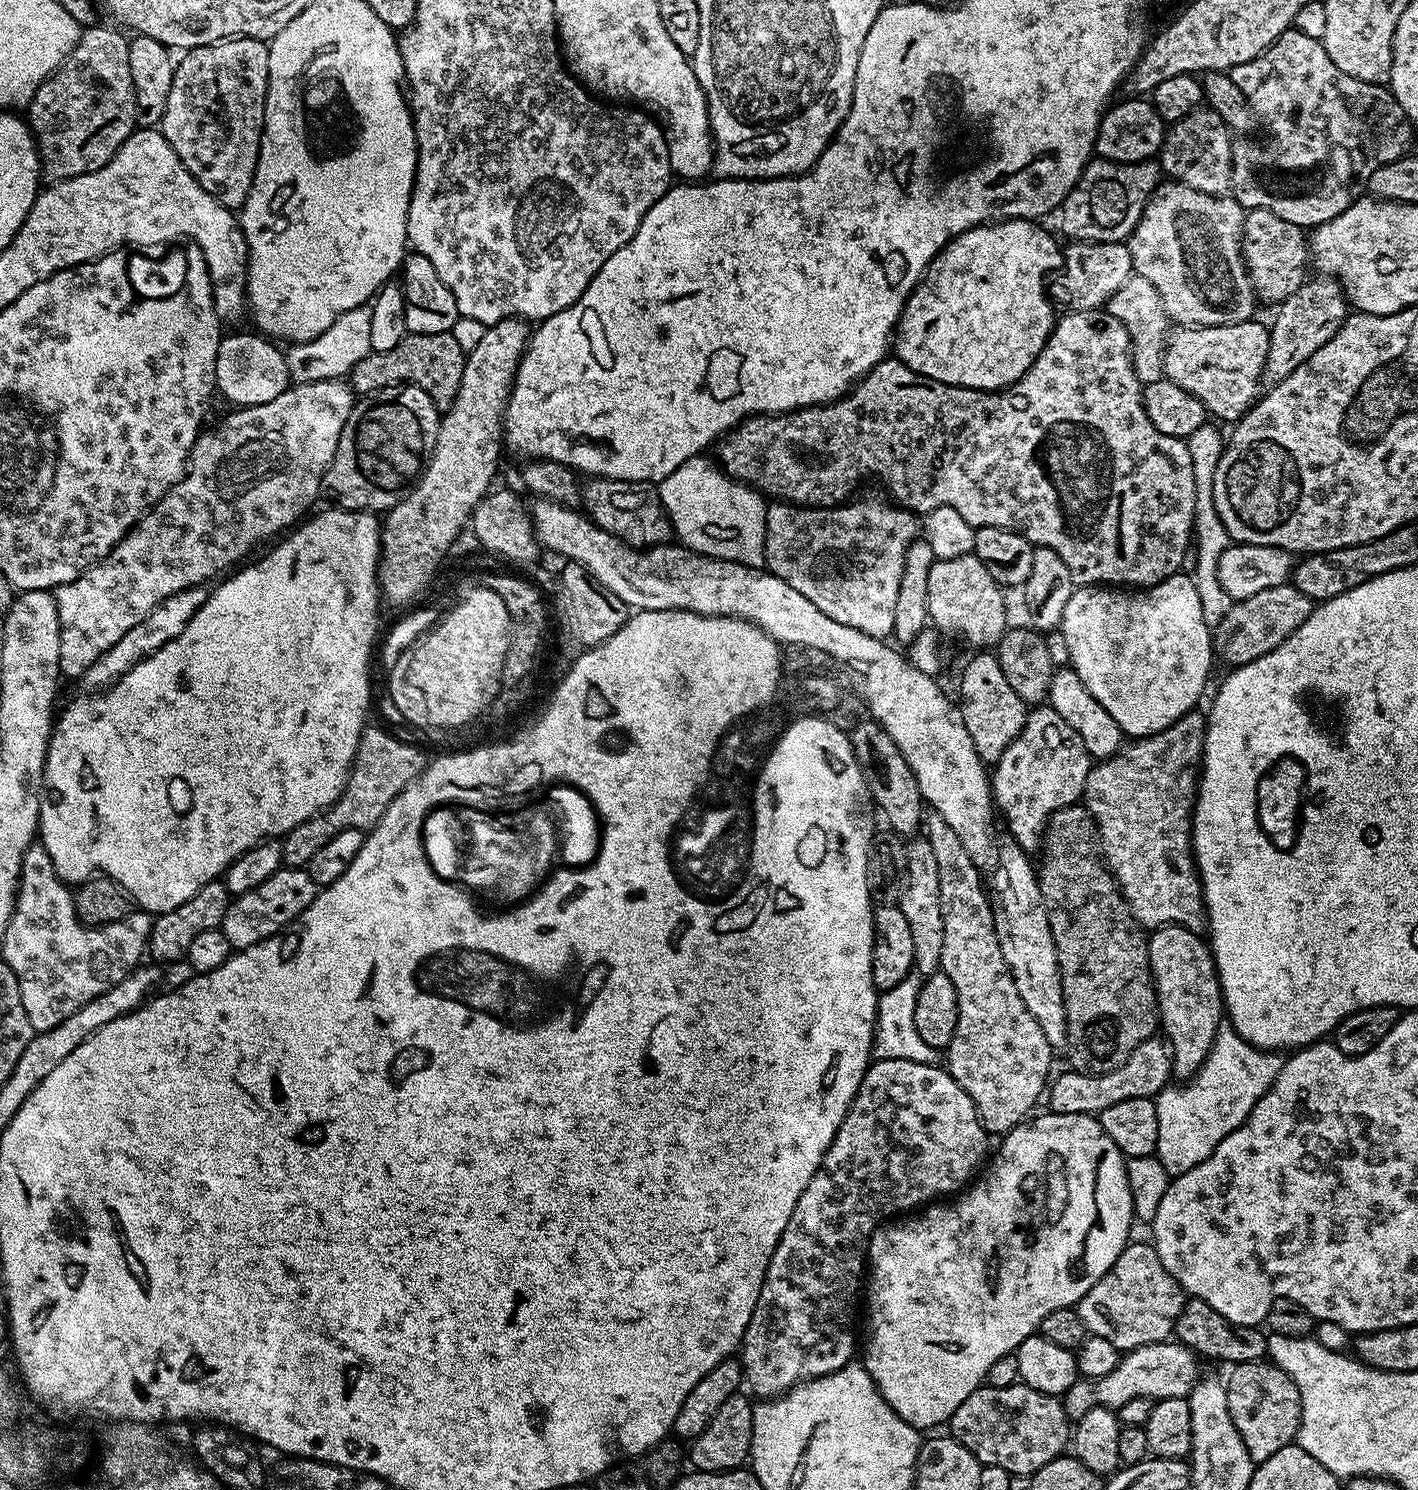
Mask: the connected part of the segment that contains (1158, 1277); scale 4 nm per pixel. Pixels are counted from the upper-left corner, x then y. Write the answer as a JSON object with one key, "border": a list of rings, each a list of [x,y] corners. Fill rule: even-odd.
{"border":[[[1132,1242],[1122,1250],[1112,1269],[1102,1278],[1098,1278],[1096,1285],[1080,1299],[1080,1303],[1075,1305],[1075,1310],[1091,1335],[1106,1338],[1106,1342],[1114,1342],[1114,1346],[1121,1350],[1131,1350],[1165,1343],[1173,1335],[1176,1320],[1184,1309],[1185,1299],[1183,1286],[1168,1273],[1166,1266],[1162,1266],[1162,1258],[1158,1258],[1155,1247],[1148,1242]]]}

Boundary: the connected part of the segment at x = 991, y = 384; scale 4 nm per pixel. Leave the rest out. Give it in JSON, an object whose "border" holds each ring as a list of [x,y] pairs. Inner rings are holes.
{"border":[[[998,220],[990,224],[980,224],[977,228],[966,230],[958,234],[930,263],[924,271],[924,277],[916,285],[914,291],[908,296],[907,302],[900,315],[900,323],[894,333],[894,356],[901,360],[910,370],[922,374],[931,380],[937,380],[950,386],[959,388],[973,388],[983,392],[998,392],[1002,388],[1008,388],[1014,382],[1018,382],[1026,370],[1030,370],[1032,363],[1042,354],[1046,342],[1052,333],[1054,315],[1052,316],[1052,304],[1044,293],[1044,276],[1051,272],[1059,273],[1064,266],[1064,254],[1062,244],[1059,244],[1046,229],[1043,223],[1035,220]]]}

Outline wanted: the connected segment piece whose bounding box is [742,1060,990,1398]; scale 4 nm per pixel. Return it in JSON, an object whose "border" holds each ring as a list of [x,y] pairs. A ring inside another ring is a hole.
{"border":[[[876,1060],[869,1063],[866,1074],[856,1091],[856,1097],[852,1099],[850,1110],[846,1114],[842,1126],[838,1126],[838,1134],[834,1134],[834,1142],[830,1142],[830,1150],[826,1150],[814,1178],[810,1178],[810,1186],[806,1186],[806,1190],[802,1190],[802,1198],[798,1198],[798,1206],[794,1206],[794,1214],[790,1214],[790,1222],[786,1222],[786,1230],[782,1230],[778,1246],[770,1258],[766,1278],[762,1282],[758,1302],[750,1314],[750,1322],[744,1331],[742,1376],[747,1387],[748,1384],[752,1387],[753,1393],[751,1392],[751,1395],[753,1397],[775,1398],[783,1396],[785,1392],[796,1387],[804,1380],[813,1380],[819,1376],[837,1372],[846,1367],[847,1364],[853,1363],[855,1356],[852,1355],[855,1352],[857,1355],[858,1352],[858,1340],[856,1344],[856,1303],[859,1300],[861,1303],[862,1300],[862,1277],[866,1272],[868,1239],[889,1218],[911,1213],[937,1198],[944,1198],[940,1196],[946,1195],[947,1192],[952,1192],[951,1194],[959,1193],[977,1175],[977,1173],[975,1174],[976,1167],[984,1160],[984,1151],[988,1148],[988,1140],[990,1140],[989,1133],[984,1130],[984,1124],[980,1120],[979,1114],[976,1113],[974,1102],[970,1102],[970,1094],[966,1094],[966,1090],[962,1090],[962,1086],[958,1086],[958,1082],[954,1082],[954,1078],[943,1067],[936,1064],[906,1062],[905,1060]]]}

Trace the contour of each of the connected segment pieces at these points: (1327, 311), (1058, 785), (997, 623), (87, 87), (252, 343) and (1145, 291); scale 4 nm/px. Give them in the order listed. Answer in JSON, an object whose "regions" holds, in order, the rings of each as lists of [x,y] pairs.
{"regions":[[[[1323,274],[1317,275],[1315,278],[1317,280],[1306,279],[1296,293],[1280,302],[1275,309],[1277,312],[1272,324],[1270,323],[1268,353],[1262,377],[1265,385],[1280,384],[1287,376],[1294,374],[1294,370],[1298,370],[1298,366],[1302,366],[1302,362],[1306,362],[1306,358],[1310,358],[1310,354],[1322,350],[1322,346],[1326,346],[1326,342],[1330,342],[1330,338],[1334,338],[1334,334],[1338,334],[1338,330],[1344,325],[1345,318],[1350,314],[1350,301],[1345,296],[1344,287],[1340,285],[1339,280]]],[[[1036,706],[1025,715],[1024,725],[1018,738],[1014,738],[1010,746],[1006,746],[1002,758],[990,772],[995,807],[1008,823],[1008,832],[1012,835],[1009,837],[1024,853],[1032,854],[1035,848],[1037,851],[1041,847],[1044,829],[1048,826],[1048,817],[1066,806],[1077,803],[1083,797],[1088,771],[1091,770],[1093,763],[1094,760],[1089,756],[1082,738],[1074,732],[1073,727],[1058,714],[1057,710],[1049,706]]],[[[975,554],[962,558],[935,559],[927,579],[928,618],[930,624],[937,629],[941,637],[957,636],[964,644],[969,644],[972,650],[988,650],[999,644],[1009,627],[1008,608],[1004,605],[1005,589],[994,578],[990,578],[990,570]]],[[[88,26],[81,31],[74,50],[70,50],[59,68],[38,86],[26,109],[28,127],[32,130],[36,151],[40,154],[40,167],[43,175],[47,179],[49,176],[52,182],[90,174],[106,166],[106,162],[114,158],[122,142],[126,142],[126,138],[137,127],[134,82],[130,78],[129,37],[119,27],[100,27]]],[[[252,332],[221,335],[218,362],[214,366],[216,392],[224,395],[232,406],[241,408],[274,402],[274,398],[278,398],[278,394],[282,394],[290,386],[284,352],[276,349],[279,347],[269,337]]],[[[1134,274],[1108,300],[1106,311],[1114,314],[1114,318],[1118,318],[1130,334],[1132,365],[1141,385],[1158,382],[1164,376],[1164,349],[1168,347],[1170,321],[1156,287],[1146,282],[1146,278]]]]}

